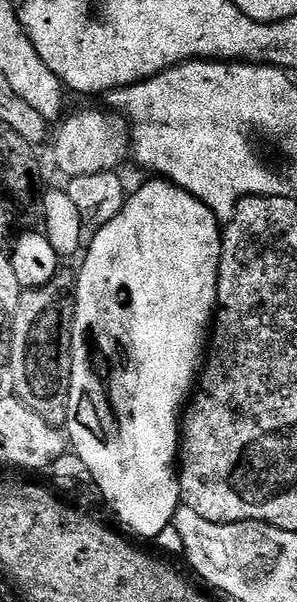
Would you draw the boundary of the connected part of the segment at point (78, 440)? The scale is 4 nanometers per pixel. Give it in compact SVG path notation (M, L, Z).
M148 180L152 181L146 182L133 197L131 194L125 200L122 211L114 215L110 223L93 232L92 241L86 246L86 252L83 254L84 266L80 269L80 277L78 273L74 281L76 318L72 324L72 386L66 418L66 433L70 438L71 452L78 454L82 463L86 463L90 481L100 488L101 495L108 500L108 505L116 512L117 519L140 537L156 537L167 525L169 528L175 522L177 509L182 505L177 465L182 440L182 410L194 392L198 374L202 369L202 358L206 353L206 342L209 340L210 326L214 321L220 256L224 250L222 223L213 215L210 207L206 207L206 203L202 203L182 187L173 185L171 181Z

